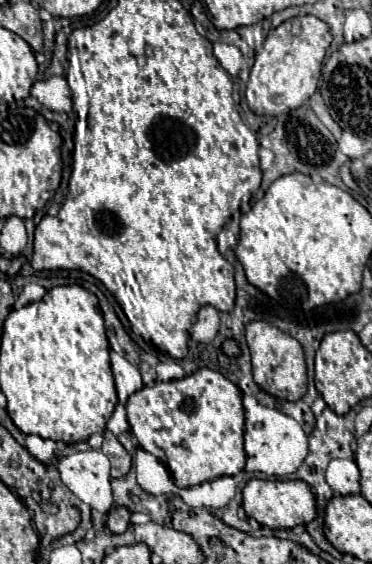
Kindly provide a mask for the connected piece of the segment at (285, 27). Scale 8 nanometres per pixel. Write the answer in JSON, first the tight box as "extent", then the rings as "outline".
{"extent":[246,17,332,115],"outline":[[[292,17],[272,29],[264,41],[262,53],[250,69],[250,79],[246,83],[246,99],[250,111],[256,115],[282,115],[296,107],[302,107],[318,87],[322,61],[332,43],[330,27],[314,17]]]}

